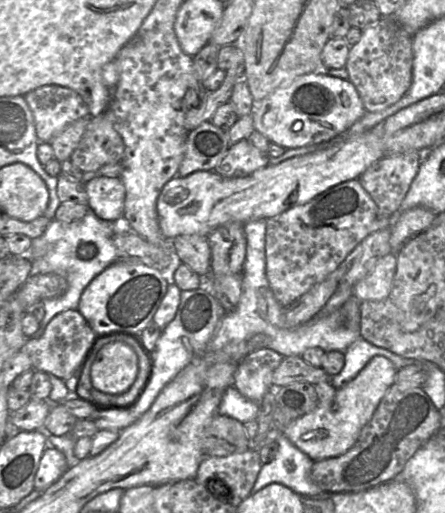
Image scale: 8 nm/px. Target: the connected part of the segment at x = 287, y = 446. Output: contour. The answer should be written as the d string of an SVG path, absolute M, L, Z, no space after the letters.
M280 435L280 437L277 438L277 443L278 451L275 458L268 463L262 464L251 490L251 494L258 492L265 486L273 483L281 484L295 493L307 497L330 496L330 494L333 494L324 492L311 479L311 468L314 461L308 455L298 449L288 438L283 435Z

